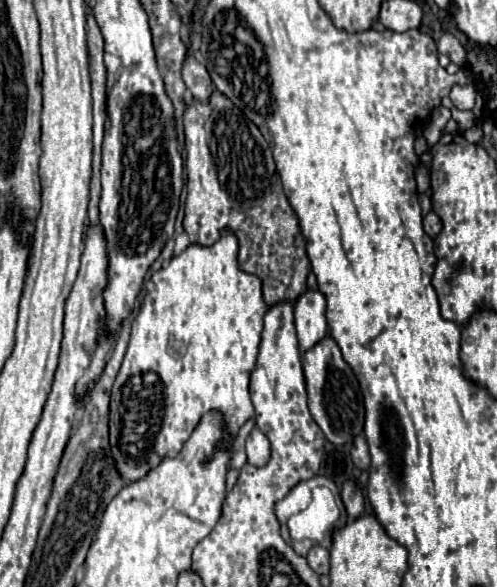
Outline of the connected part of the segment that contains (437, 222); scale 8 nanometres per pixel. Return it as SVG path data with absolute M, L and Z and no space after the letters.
M427 213L425 215L425 219L423 219L423 227L425 227L425 233L431 237L431 239L435 239L437 235L439 235L439 231L441 231L441 219L437 217L437 213Z

